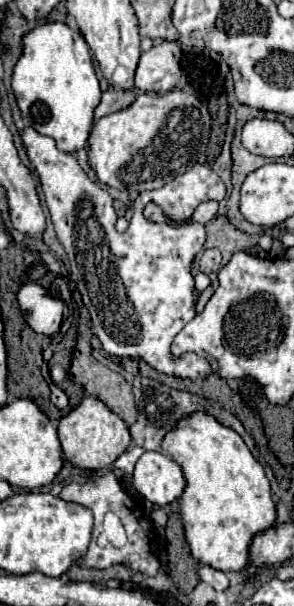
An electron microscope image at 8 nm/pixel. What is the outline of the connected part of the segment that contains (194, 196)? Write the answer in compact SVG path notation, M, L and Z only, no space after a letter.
M24 128L22 140L28 152L30 162L34 164L38 176L40 176L40 186L48 204L48 210L52 212L52 222L54 230L58 234L58 240L62 242L72 272L78 276L78 286L82 292L82 300L90 312L92 320L92 332L100 340L102 348L118 358L134 358L134 360L146 360L152 368L164 374L174 374L180 378L204 378L212 374L212 368L208 360L196 356L196 354L182 354L178 358L172 356L170 344L174 336L188 324L194 316L194 276L190 272L190 264L194 260L194 254L198 254L204 246L204 226L202 224L152 224L144 218L142 210L148 202L156 202L162 206L162 210L180 222L180 218L190 218L192 212L196 210L198 204L206 200L222 200L226 196L226 186L218 178L218 174L212 168L206 168L202 164L194 164L188 172L176 176L168 184L164 184L158 190L148 190L142 192L134 202L132 202L132 220L130 228L126 232L116 232L116 212L112 206L112 196L108 190L100 184L94 184L78 166L74 154L66 154L56 148L56 142L48 136L38 134L34 128Z

